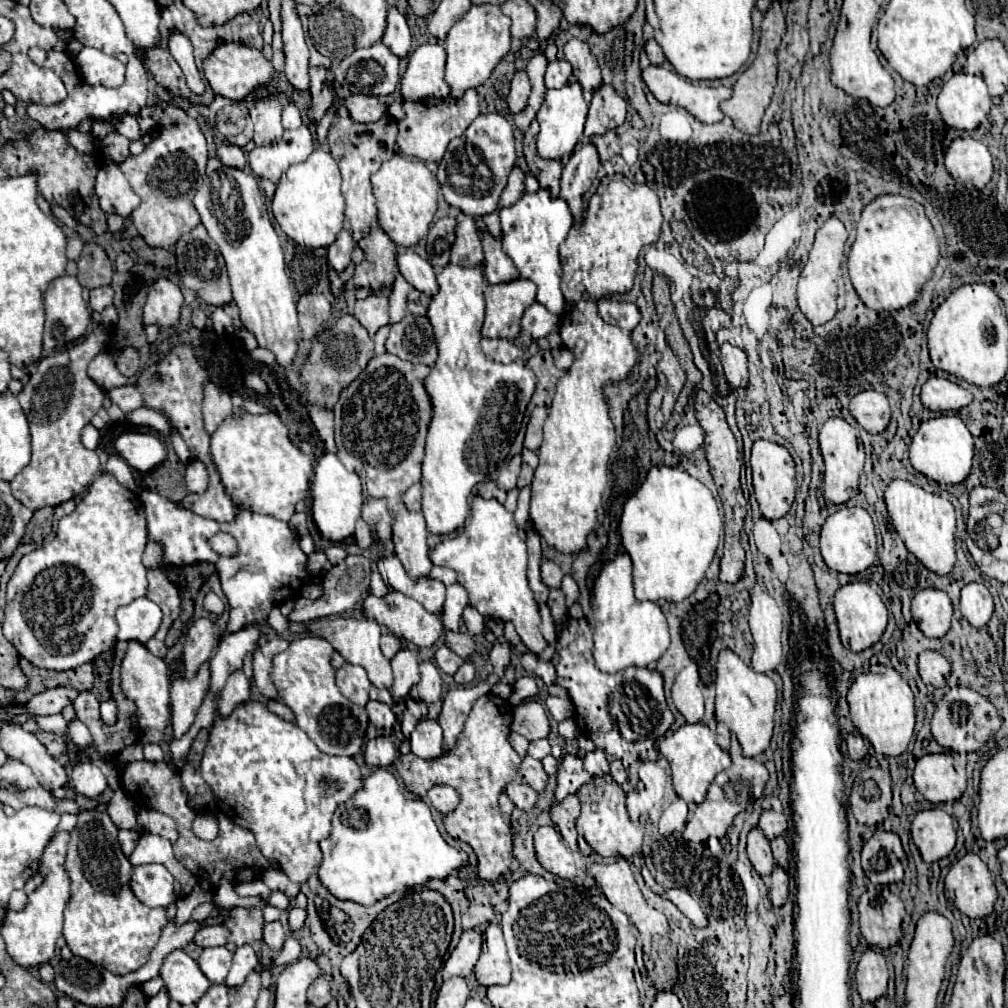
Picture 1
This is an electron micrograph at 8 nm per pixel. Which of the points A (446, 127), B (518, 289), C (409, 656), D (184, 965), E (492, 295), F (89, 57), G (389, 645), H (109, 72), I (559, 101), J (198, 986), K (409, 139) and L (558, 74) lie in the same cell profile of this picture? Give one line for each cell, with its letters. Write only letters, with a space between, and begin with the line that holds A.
A K
B E
C
D J
F H
G
I
L

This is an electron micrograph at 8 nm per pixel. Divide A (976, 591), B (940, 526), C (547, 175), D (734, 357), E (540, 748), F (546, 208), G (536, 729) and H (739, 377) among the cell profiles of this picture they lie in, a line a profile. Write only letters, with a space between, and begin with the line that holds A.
A
B
C
D H
E
F
G

